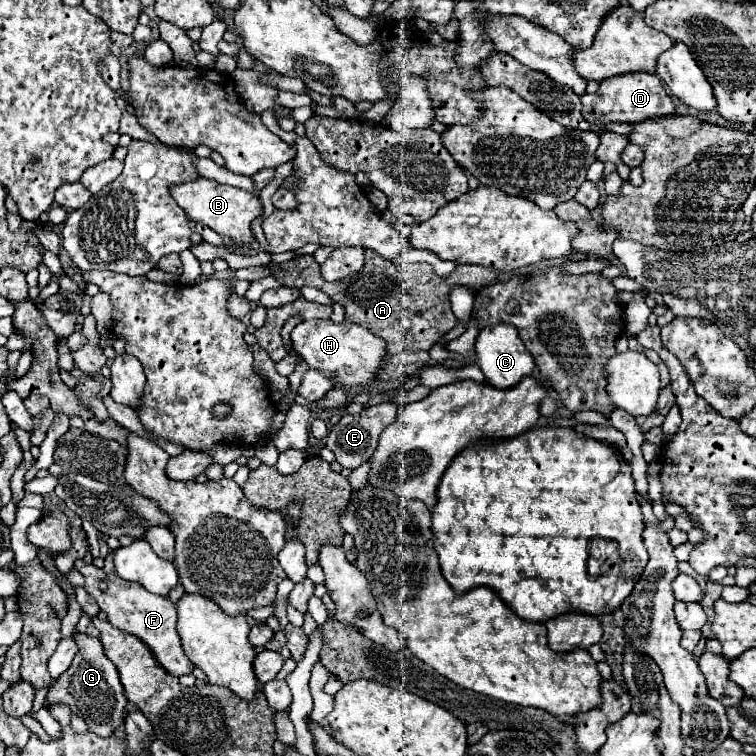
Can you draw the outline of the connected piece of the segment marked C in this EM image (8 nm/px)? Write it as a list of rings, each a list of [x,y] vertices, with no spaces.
[[[499,323],[495,327],[485,327],[483,331],[479,331],[475,351],[477,351],[477,365],[485,373],[489,385],[495,389],[511,389],[521,379],[533,375],[535,361],[533,361],[531,353],[527,351],[527,347],[523,347],[523,341],[519,339],[515,327],[511,327],[511,325]]]

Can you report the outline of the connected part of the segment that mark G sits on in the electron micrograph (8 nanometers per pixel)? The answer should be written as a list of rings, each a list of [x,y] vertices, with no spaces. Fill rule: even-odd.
[[[77,635],[75,641],[79,645],[79,653],[75,655],[73,665],[51,685],[47,693],[47,703],[69,705],[73,715],[79,715],[87,721],[89,731],[93,731],[99,737],[111,737],[125,723],[125,717],[127,717],[129,701],[125,697],[123,685],[119,681],[115,665],[105,657],[103,647],[97,639],[87,635]]]

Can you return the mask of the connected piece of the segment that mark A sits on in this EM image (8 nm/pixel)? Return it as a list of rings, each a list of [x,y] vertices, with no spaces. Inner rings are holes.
[[[371,249],[359,273],[333,283],[321,277],[319,263],[315,261],[313,255],[295,257],[281,265],[269,267],[285,287],[309,285],[321,289],[333,303],[345,307],[345,321],[357,323],[387,341],[388,358],[383,368],[379,370],[379,381],[413,377],[419,369],[427,365],[429,347],[435,345],[457,323],[449,301],[449,293],[453,287],[463,285],[469,289],[481,289],[493,285],[495,279],[501,277],[499,271],[487,271],[485,267],[479,265],[457,265],[451,275],[439,277],[427,263],[411,263],[399,267],[397,263],[383,259],[377,251]]]

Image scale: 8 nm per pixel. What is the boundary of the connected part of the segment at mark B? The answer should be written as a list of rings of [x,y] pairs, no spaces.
[[[199,177],[195,183],[183,183],[183,187],[171,187],[171,195],[177,201],[177,205],[189,215],[191,221],[205,223],[221,237],[229,237],[231,241],[241,245],[249,245],[255,241],[251,223],[263,213],[263,207],[257,195],[231,185],[219,185],[205,177]]]

